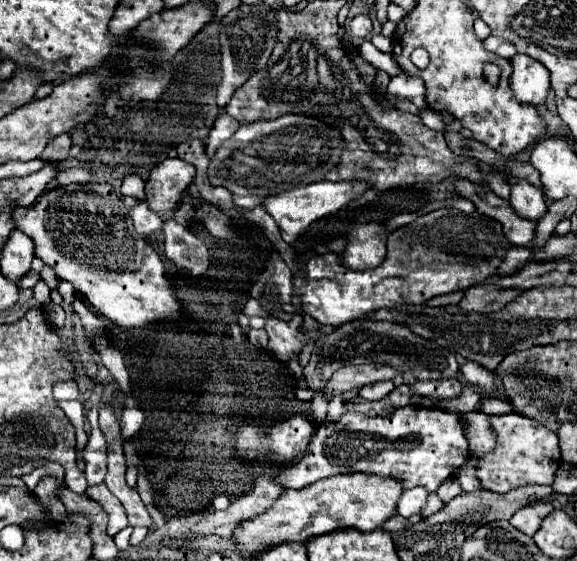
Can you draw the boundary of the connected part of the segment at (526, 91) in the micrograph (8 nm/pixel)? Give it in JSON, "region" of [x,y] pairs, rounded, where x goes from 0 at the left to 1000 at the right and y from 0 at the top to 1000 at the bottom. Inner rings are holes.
{"region":[[[901,94],[887,102],[887,119],[891,127],[884,137],[884,155],[891,162],[891,173],[905,184],[922,184],[922,187],[943,184],[953,162],[950,123],[936,109]]]}

